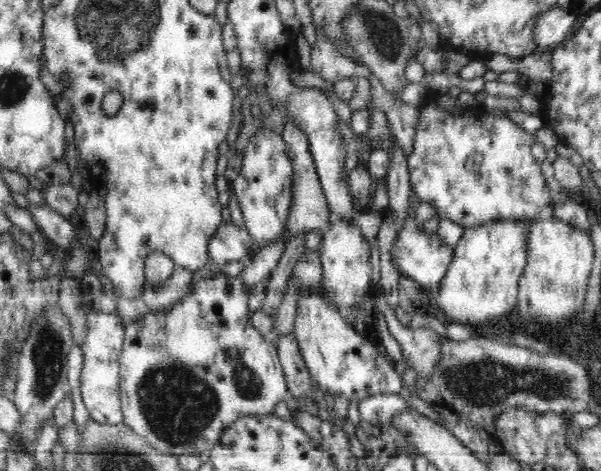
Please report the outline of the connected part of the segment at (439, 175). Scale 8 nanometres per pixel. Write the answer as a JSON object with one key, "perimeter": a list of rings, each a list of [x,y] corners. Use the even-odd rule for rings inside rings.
{"perimeter":[[[430,90],[426,100],[418,103],[418,108],[420,116],[415,126],[413,151],[408,159],[410,188],[419,204],[429,203],[436,209],[436,217],[454,221],[464,228],[493,220],[525,218],[533,222],[541,208],[550,208],[557,200],[567,196],[565,192],[557,194],[557,197],[551,193],[541,173],[541,165],[531,152],[534,133],[523,130],[507,114],[499,116],[474,108],[455,116],[439,106]]]}

